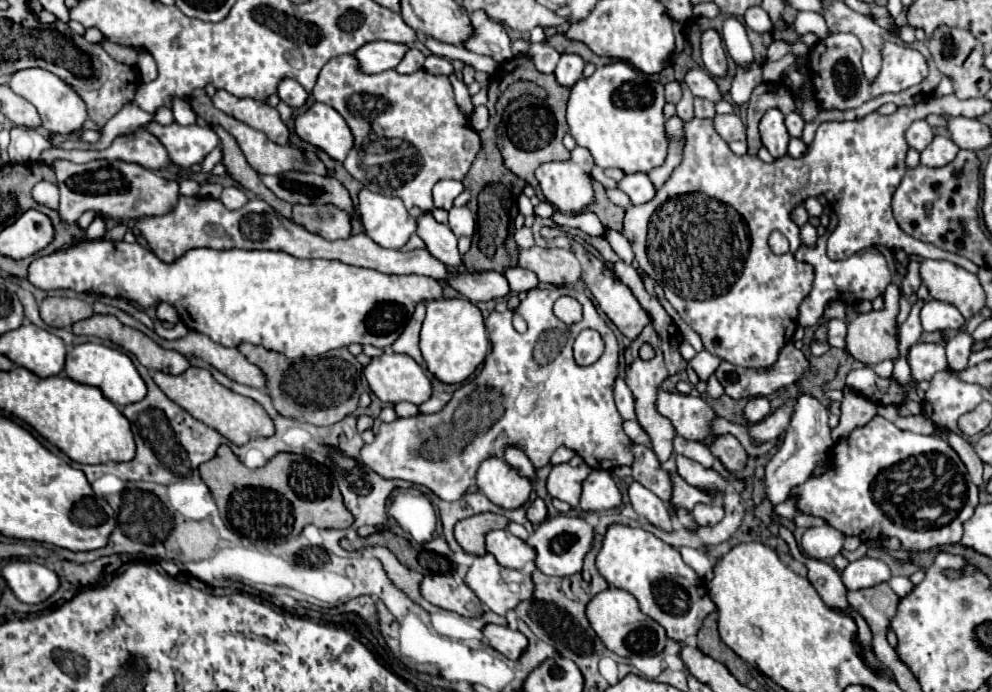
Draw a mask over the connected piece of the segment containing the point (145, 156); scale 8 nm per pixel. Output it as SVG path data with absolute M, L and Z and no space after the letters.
M137 130L131 136L119 136L115 142L103 150L103 152L83 152L83 150L45 150L39 160L47 166L53 164L53 160L63 158L69 162L91 162L91 160L123 160L123 162L135 162L149 170L163 170L169 164L167 150L163 144L151 136L147 130Z

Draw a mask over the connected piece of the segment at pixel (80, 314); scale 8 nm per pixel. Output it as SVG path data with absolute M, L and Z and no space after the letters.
M45 298L39 306L39 312L43 322L53 328L71 326L93 316L91 304L79 298Z

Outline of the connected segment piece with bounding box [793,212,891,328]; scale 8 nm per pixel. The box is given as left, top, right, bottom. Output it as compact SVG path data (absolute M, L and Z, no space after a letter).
M834 212L829 215L829 218L830 223L827 227L827 232L817 240L817 246L815 248L801 246L793 254L797 260L809 262L809 266L813 266L813 272L815 272L811 292L803 298L803 302L799 306L797 324L803 326L803 328L819 324L819 320L823 316L823 308L825 308L825 304L829 300L841 300L845 304L857 304L859 300L873 300L873 298L881 296L885 292L885 288L889 286L889 282L891 282L891 272L887 268L887 260L885 260L885 256L877 248L865 248L865 250L849 256L847 260L829 260L827 258L825 242L827 242L831 231L838 225L838 217Z

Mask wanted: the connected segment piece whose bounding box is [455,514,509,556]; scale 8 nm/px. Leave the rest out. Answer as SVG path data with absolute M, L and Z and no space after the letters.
M477 514L457 522L455 526L455 540L459 546L475 556L485 554L485 534L497 528L507 528L509 520L499 514Z

